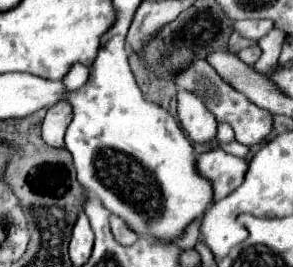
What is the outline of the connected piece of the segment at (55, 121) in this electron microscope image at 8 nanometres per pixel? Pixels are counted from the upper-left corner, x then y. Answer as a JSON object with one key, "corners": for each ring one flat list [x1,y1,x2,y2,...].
{"corners":[[60,101,54,107,50,107,44,117,42,139,54,149,64,149,64,133,68,125,70,125,70,105,66,101]]}

